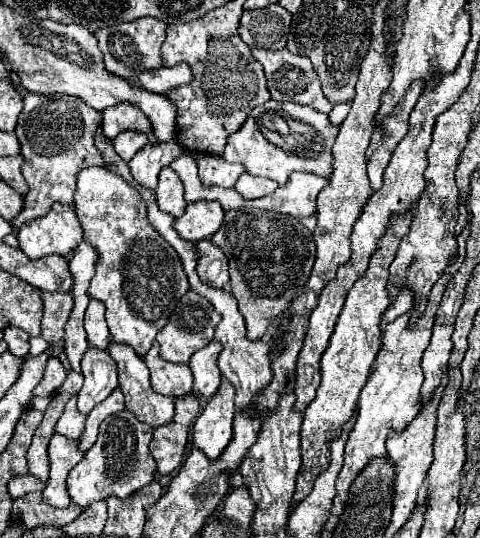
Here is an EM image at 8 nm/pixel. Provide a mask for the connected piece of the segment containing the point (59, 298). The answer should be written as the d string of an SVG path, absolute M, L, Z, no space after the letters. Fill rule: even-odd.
M42 291L44 317L42 317L42 337L48 341L52 355L58 357L64 351L64 325L70 317L72 297L70 293L46 293Z

